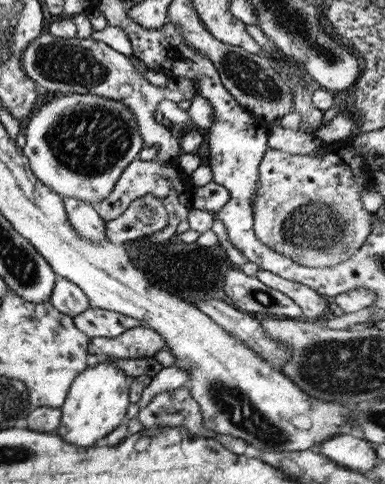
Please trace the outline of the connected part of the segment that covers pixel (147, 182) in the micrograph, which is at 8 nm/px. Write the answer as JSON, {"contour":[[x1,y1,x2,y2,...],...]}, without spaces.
{"contour":[[136,157,134,160,131,160,119,174,117,181,112,187,111,193,96,204,95,207,98,216,103,221,107,221,108,219,112,220,120,216,135,198,148,193,153,194,156,198,161,200,162,206,167,212,167,223,162,230,153,232,150,236,140,239,150,241,150,243,164,244,165,242,175,239,176,226,178,226,182,220,186,220,188,210,191,209,193,187,187,174,176,167,175,161,161,163,154,159,144,161]]}

